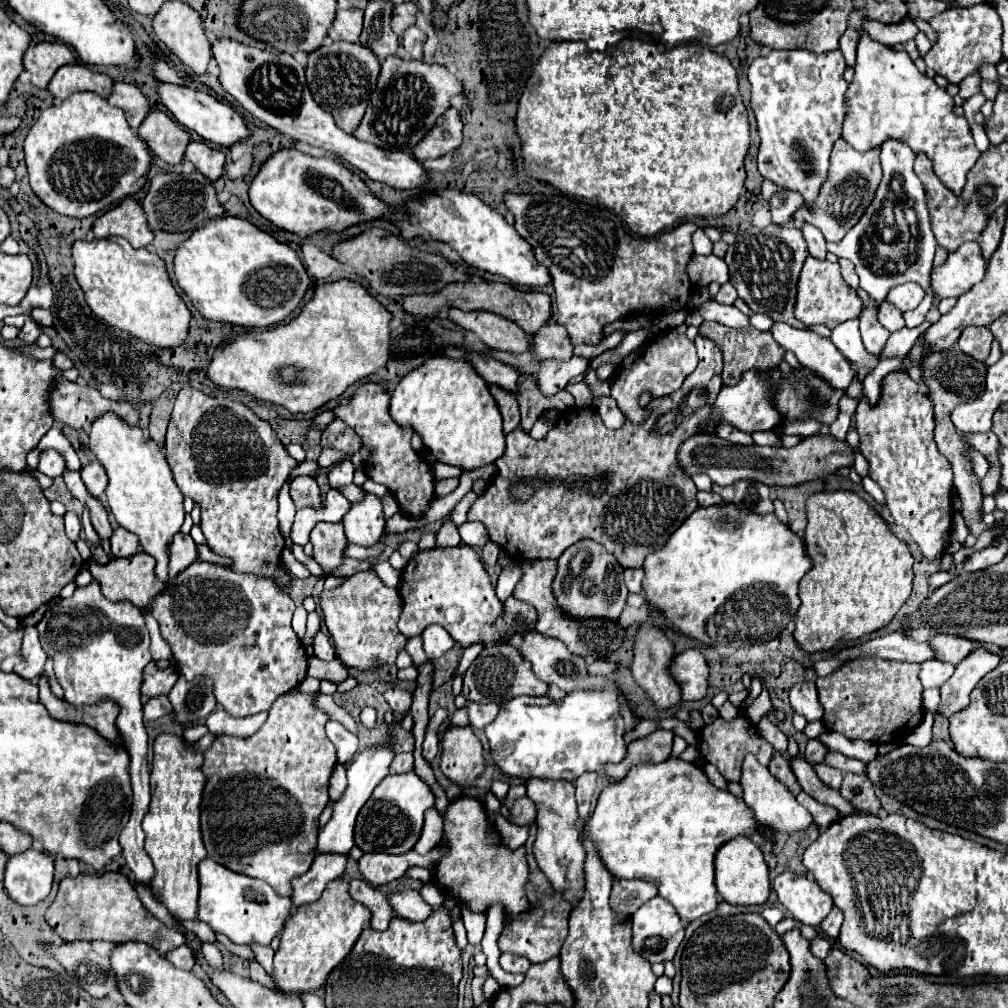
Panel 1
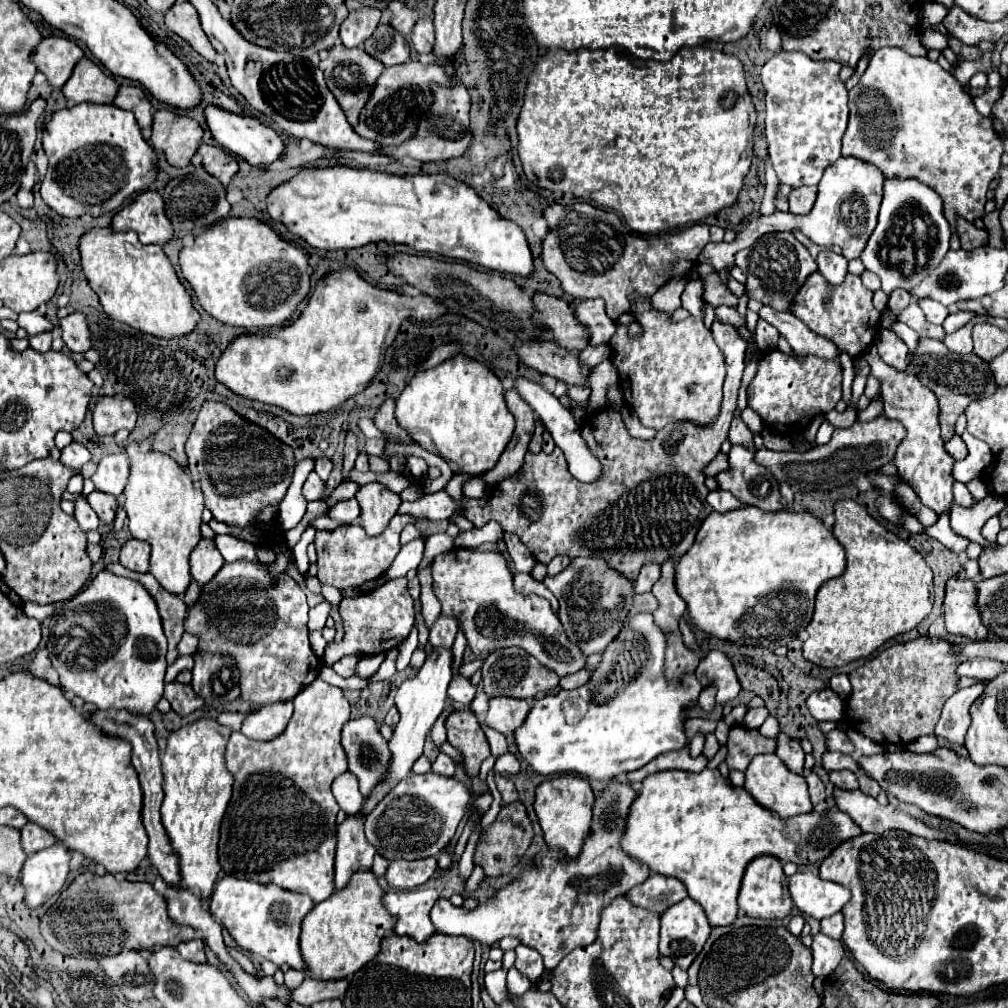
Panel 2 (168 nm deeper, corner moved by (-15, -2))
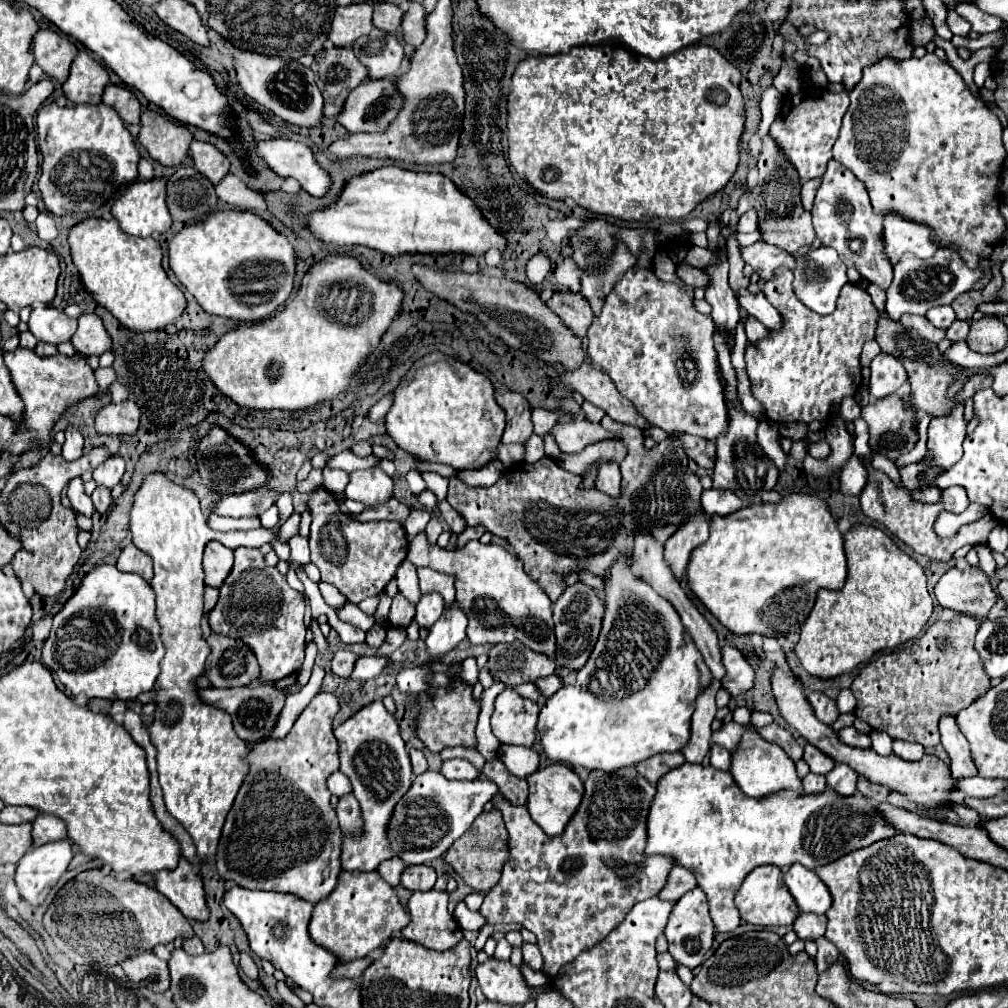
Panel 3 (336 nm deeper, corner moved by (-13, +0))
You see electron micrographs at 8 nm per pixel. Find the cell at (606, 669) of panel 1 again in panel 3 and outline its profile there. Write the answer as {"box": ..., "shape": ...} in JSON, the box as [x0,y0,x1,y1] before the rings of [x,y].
{"box":[535,674,561,698],"shape":[[[551,674],[551,676],[547,676],[547,678],[535,680],[535,686],[537,686],[537,690],[539,690],[545,698],[549,698],[549,696],[553,696],[553,694],[561,688],[561,680],[559,680],[555,674]]]}

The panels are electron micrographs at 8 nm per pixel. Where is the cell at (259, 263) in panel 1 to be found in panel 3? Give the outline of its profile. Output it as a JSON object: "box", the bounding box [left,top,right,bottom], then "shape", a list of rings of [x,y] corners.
{"box":[169,210,295,322],"shape":[[[217,210],[185,226],[169,242],[169,268],[197,304],[217,316],[261,322],[289,298],[295,280],[295,252],[269,222],[247,210]]]}

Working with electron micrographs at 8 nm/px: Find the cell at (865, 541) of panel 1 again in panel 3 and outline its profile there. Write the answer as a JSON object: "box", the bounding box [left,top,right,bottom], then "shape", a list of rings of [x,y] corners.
{"box":[795,524,933,680],"shape":[[[863,524],[853,526],[853,530],[845,534],[845,556],[847,556],[847,582],[845,582],[845,586],[843,586],[841,590],[837,590],[837,592],[833,592],[833,590],[819,590],[817,602],[815,602],[815,606],[813,606],[809,618],[807,618],[805,624],[801,626],[801,638],[799,638],[797,646],[795,646],[795,652],[797,652],[797,656],[799,656],[801,664],[803,664],[803,668],[805,668],[809,674],[813,674],[813,676],[817,676],[817,678],[823,678],[823,680],[829,680],[829,678],[835,678],[835,676],[839,676],[839,674],[851,672],[851,670],[855,670],[859,664],[871,660],[877,652],[881,652],[881,650],[885,650],[885,648],[897,648],[899,644],[905,644],[907,640],[915,638],[915,636],[921,632],[921,628],[927,624],[927,620],[929,620],[929,616],[931,616],[931,612],[933,612],[933,600],[931,600],[931,596],[929,596],[929,592],[927,592],[927,578],[925,578],[923,568],[921,568],[913,558],[909,558],[905,552],[901,552],[901,550],[897,548],[897,544],[895,544],[883,530],[873,528],[873,526],[863,526]]]}

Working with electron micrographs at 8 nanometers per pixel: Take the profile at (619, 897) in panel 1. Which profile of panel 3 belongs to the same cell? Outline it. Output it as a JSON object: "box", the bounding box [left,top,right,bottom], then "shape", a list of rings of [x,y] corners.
{"box":[659,866,697,900],"shape":[[[675,866],[669,874],[669,880],[665,884],[665,888],[659,892],[661,900],[679,900],[685,892],[693,890],[697,886],[697,880],[693,876],[693,872],[689,872],[683,866]]]}

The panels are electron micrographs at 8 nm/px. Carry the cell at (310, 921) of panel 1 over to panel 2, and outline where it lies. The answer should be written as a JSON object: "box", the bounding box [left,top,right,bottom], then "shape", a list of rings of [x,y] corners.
{"box":[299,872,395,980],"shape":[[[357,872],[343,890],[313,906],[303,920],[299,942],[307,976],[325,980],[345,978],[371,962],[371,958],[379,952],[381,938],[387,936],[395,926],[395,918],[383,908],[381,896],[383,890],[373,872]]]}

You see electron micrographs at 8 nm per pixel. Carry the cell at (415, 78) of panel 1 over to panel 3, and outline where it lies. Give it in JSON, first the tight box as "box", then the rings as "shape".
{"box":[335,80,403,134],"shape":[[[365,80],[349,92],[345,108],[335,120],[351,134],[383,132],[401,106],[403,98],[395,90],[395,80]]]}

